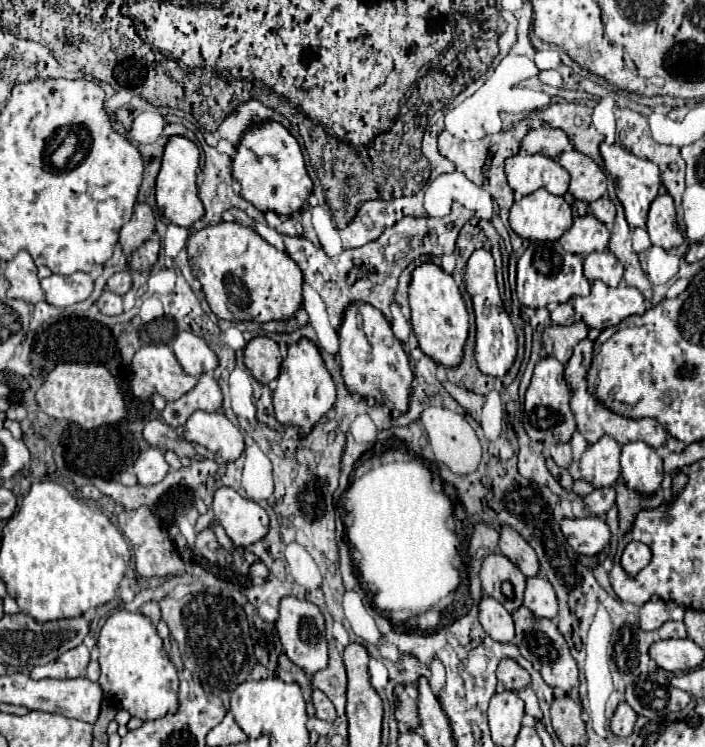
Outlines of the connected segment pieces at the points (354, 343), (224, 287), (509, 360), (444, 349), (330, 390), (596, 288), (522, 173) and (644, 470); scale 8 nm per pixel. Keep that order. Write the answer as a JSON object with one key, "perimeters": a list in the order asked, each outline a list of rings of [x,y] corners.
{"perimeters":[[[[349,304],[343,324],[339,328],[339,364],[345,386],[351,394],[373,398],[377,404],[387,406],[391,414],[405,414],[409,410],[409,394],[413,372],[405,346],[393,336],[391,324],[371,304]]],[[[219,222],[209,224],[203,230],[197,230],[187,240],[187,256],[193,274],[199,278],[203,286],[203,294],[209,302],[211,312],[221,320],[255,320],[259,324],[273,320],[289,320],[303,304],[303,272],[299,266],[275,246],[267,244],[257,232],[237,224],[237,222]]],[[[475,250],[467,262],[465,270],[465,286],[473,300],[475,320],[477,320],[477,346],[475,346],[475,360],[483,374],[501,378],[513,366],[517,356],[517,330],[503,308],[503,300],[499,296],[499,288],[495,282],[495,262],[491,252]]],[[[435,264],[419,266],[413,272],[413,280],[409,286],[409,304],[413,332],[423,354],[429,356],[435,364],[457,368],[463,362],[463,346],[469,332],[469,314],[453,276],[449,276]]],[[[299,340],[297,344],[289,346],[287,358],[281,362],[277,388],[273,390],[273,408],[277,422],[285,426],[295,426],[299,430],[299,436],[305,438],[321,422],[321,418],[327,416],[333,404],[335,404],[335,384],[323,364],[317,346],[309,340]]],[[[595,280],[591,284],[591,294],[575,296],[571,298],[571,304],[577,316],[589,328],[599,328],[599,330],[617,326],[627,316],[645,312],[643,294],[637,288],[627,286],[625,282],[621,282],[617,288],[611,288],[605,282]]],[[[523,148],[505,160],[505,174],[509,186],[521,196],[537,188],[547,188],[551,194],[563,196],[569,186],[569,172],[559,162],[543,154],[527,154]]],[[[641,440],[623,444],[621,470],[625,484],[641,494],[653,494],[663,480],[663,460],[655,448]]]]}

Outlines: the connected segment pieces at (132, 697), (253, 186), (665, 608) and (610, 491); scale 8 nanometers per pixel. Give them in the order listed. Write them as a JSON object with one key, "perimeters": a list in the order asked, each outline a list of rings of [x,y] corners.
{"perimeters":[[[[119,608],[107,618],[99,632],[100,676],[99,686],[105,696],[113,700],[119,708],[127,710],[133,718],[159,720],[167,714],[175,714],[179,708],[179,674],[169,660],[163,640],[157,634],[155,624],[141,612],[129,612]]],[[[265,122],[245,132],[233,158],[233,176],[241,184],[241,196],[259,212],[289,216],[303,208],[313,190],[297,140],[277,122]]],[[[647,602],[641,606],[639,612],[639,624],[643,630],[657,630],[669,620],[681,620],[683,618],[683,608],[675,602]]],[[[613,486],[597,488],[597,490],[593,490],[591,494],[587,494],[583,500],[585,500],[585,504],[589,506],[591,514],[595,514],[595,516],[607,514],[607,512],[615,506],[615,488],[613,488]]]]}

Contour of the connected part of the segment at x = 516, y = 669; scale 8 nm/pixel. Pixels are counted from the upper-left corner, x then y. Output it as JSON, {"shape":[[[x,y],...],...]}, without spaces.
{"shape":[[[501,660],[497,668],[497,680],[505,690],[519,692],[527,688],[531,678],[529,678],[529,672],[523,670],[519,664],[515,664],[513,660]]]}

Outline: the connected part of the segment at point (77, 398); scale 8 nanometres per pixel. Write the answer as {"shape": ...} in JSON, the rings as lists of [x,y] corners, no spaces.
{"shape":[[[57,364],[35,394],[37,404],[51,418],[63,418],[79,424],[85,430],[99,428],[103,424],[115,424],[127,416],[125,396],[119,390],[117,380],[103,364]]]}

